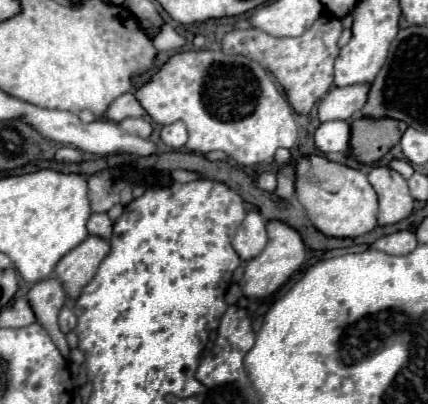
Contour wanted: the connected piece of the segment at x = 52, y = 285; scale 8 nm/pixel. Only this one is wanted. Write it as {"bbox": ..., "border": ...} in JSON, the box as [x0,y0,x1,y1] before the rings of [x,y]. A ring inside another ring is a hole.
{"bbox":[29,278,69,360],"border":[[[47,278],[37,282],[29,294],[29,304],[33,304],[33,312],[37,312],[37,322],[49,332],[53,344],[59,348],[63,358],[69,360],[69,346],[65,340],[65,334],[59,330],[57,316],[65,304],[65,290],[57,278]]]}

